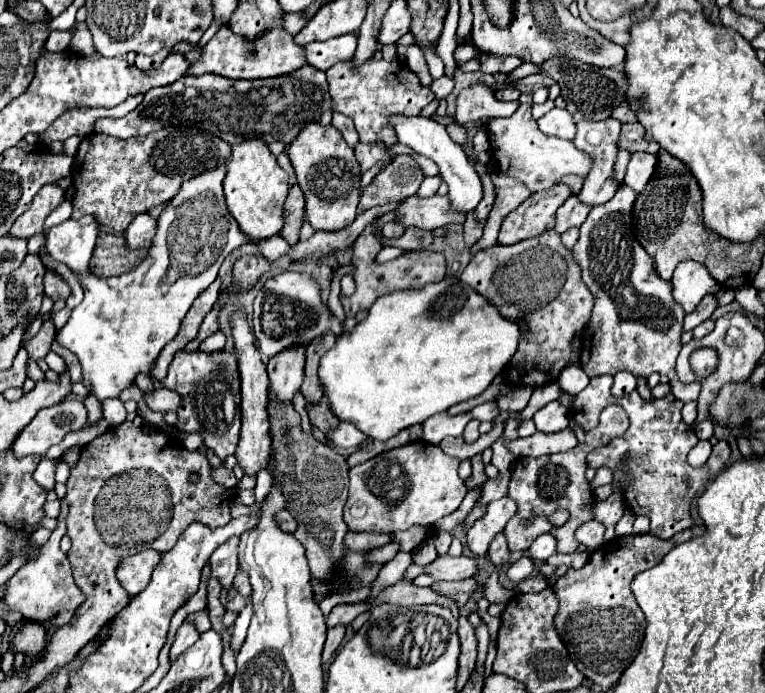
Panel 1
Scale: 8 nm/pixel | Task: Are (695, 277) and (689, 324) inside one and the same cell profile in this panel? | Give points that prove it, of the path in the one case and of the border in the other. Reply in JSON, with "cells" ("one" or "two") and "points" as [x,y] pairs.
{"cells":"two","points":[[687,313],[693,312],[698,307],[698,304],[700,304],[700,302],[704,299],[704,296],[715,294]]}

